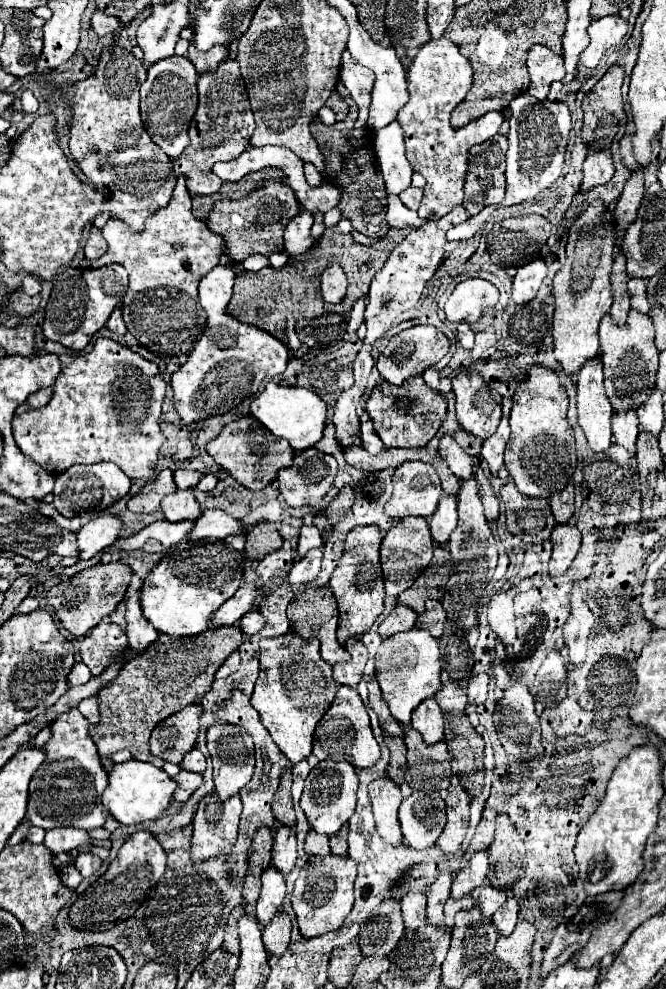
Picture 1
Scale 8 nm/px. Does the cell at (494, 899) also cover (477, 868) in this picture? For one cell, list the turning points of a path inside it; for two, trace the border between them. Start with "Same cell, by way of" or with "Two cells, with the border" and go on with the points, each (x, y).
Two cells, with the border (471, 894), (471, 892), (474, 892), (476, 889), (479, 889), (481, 886), (484, 886), (486, 885), (486, 883), (488, 883)

